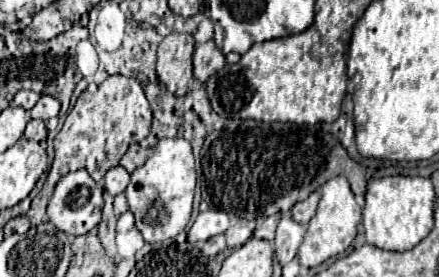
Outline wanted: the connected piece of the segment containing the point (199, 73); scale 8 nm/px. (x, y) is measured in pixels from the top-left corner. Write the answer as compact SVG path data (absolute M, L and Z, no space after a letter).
M213 39L195 49L193 73L201 83L205 83L213 73L217 73L223 67L225 67L225 55L221 53L221 49L217 49Z

